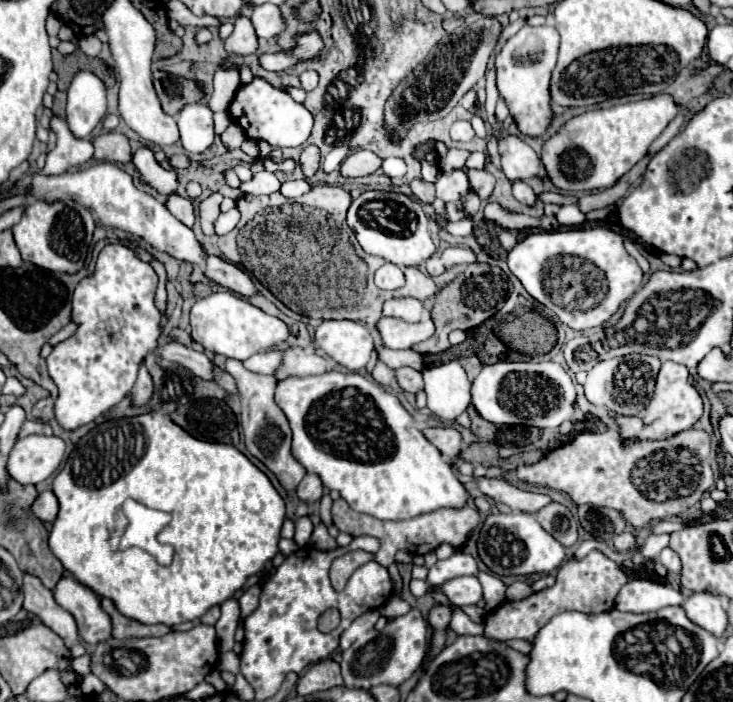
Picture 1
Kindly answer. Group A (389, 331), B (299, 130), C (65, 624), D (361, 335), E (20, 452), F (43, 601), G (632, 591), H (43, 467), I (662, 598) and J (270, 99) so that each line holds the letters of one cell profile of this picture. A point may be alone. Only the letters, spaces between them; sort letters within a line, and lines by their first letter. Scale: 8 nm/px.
A
B J
C F
D
E H
G I

